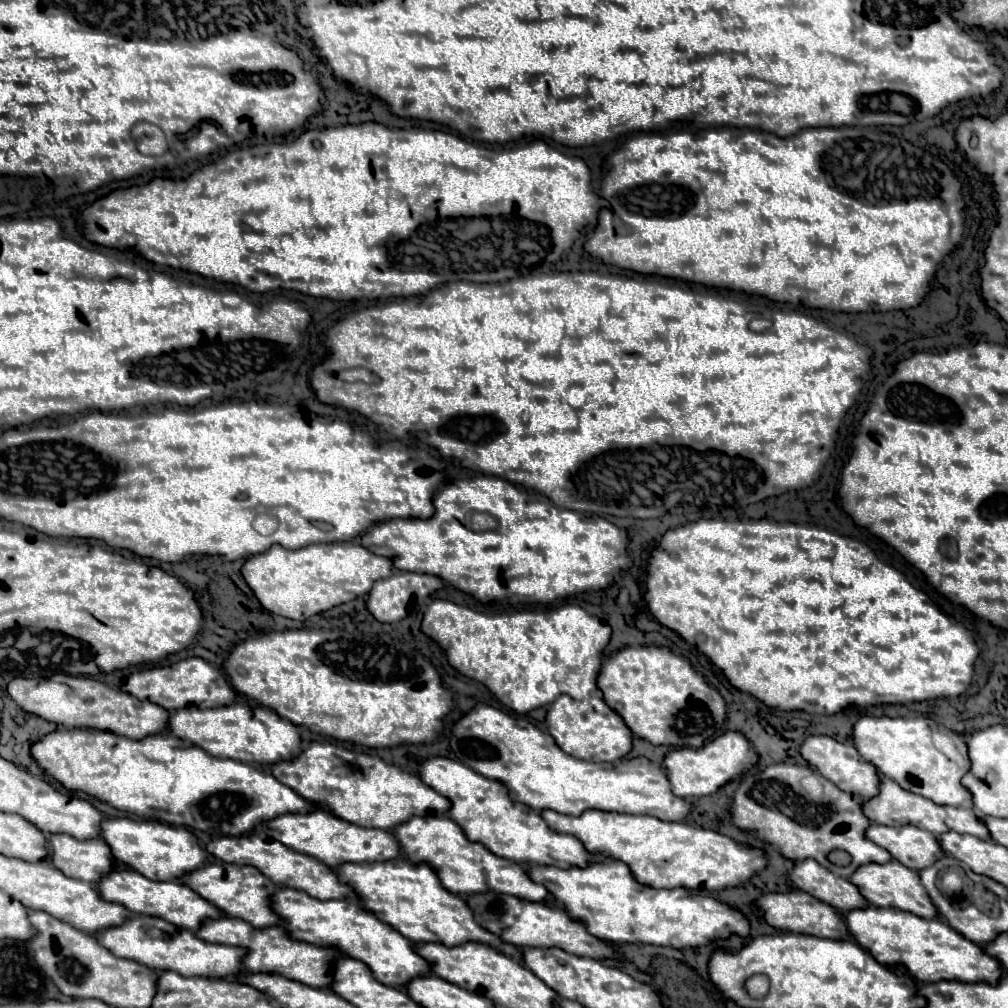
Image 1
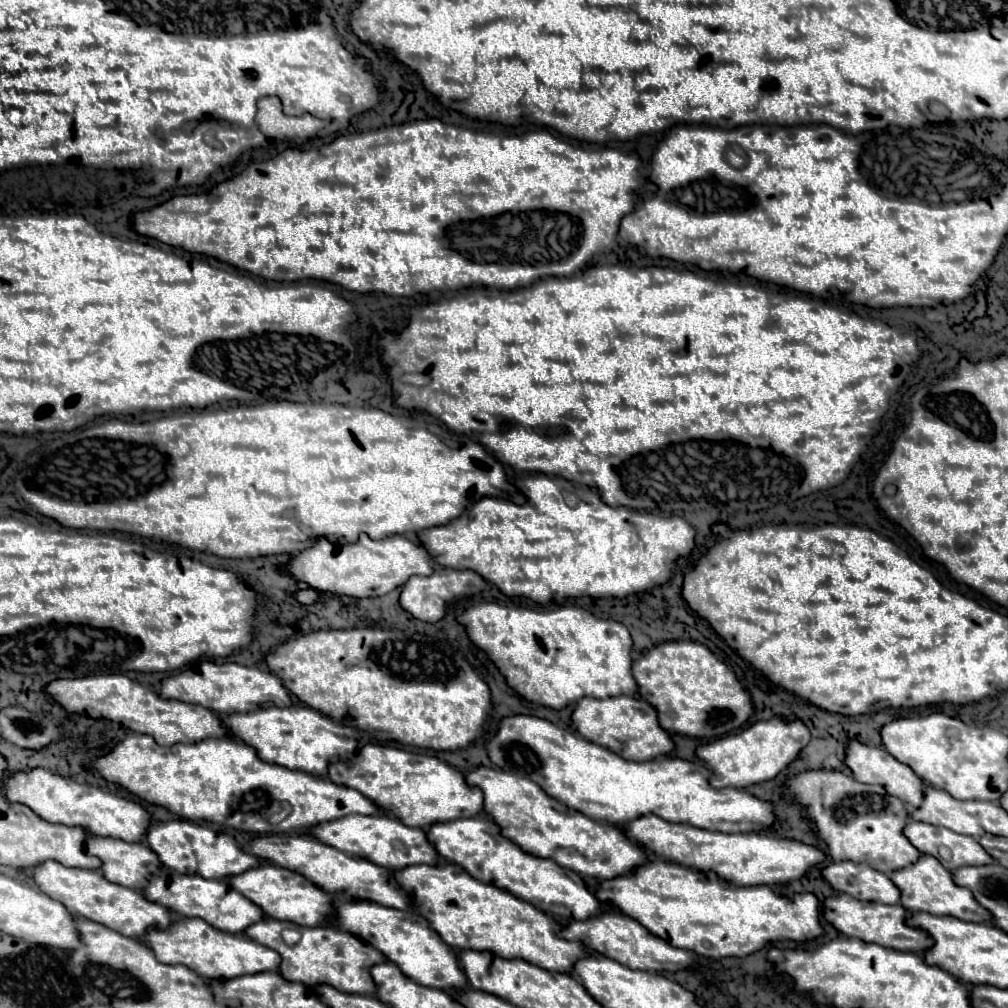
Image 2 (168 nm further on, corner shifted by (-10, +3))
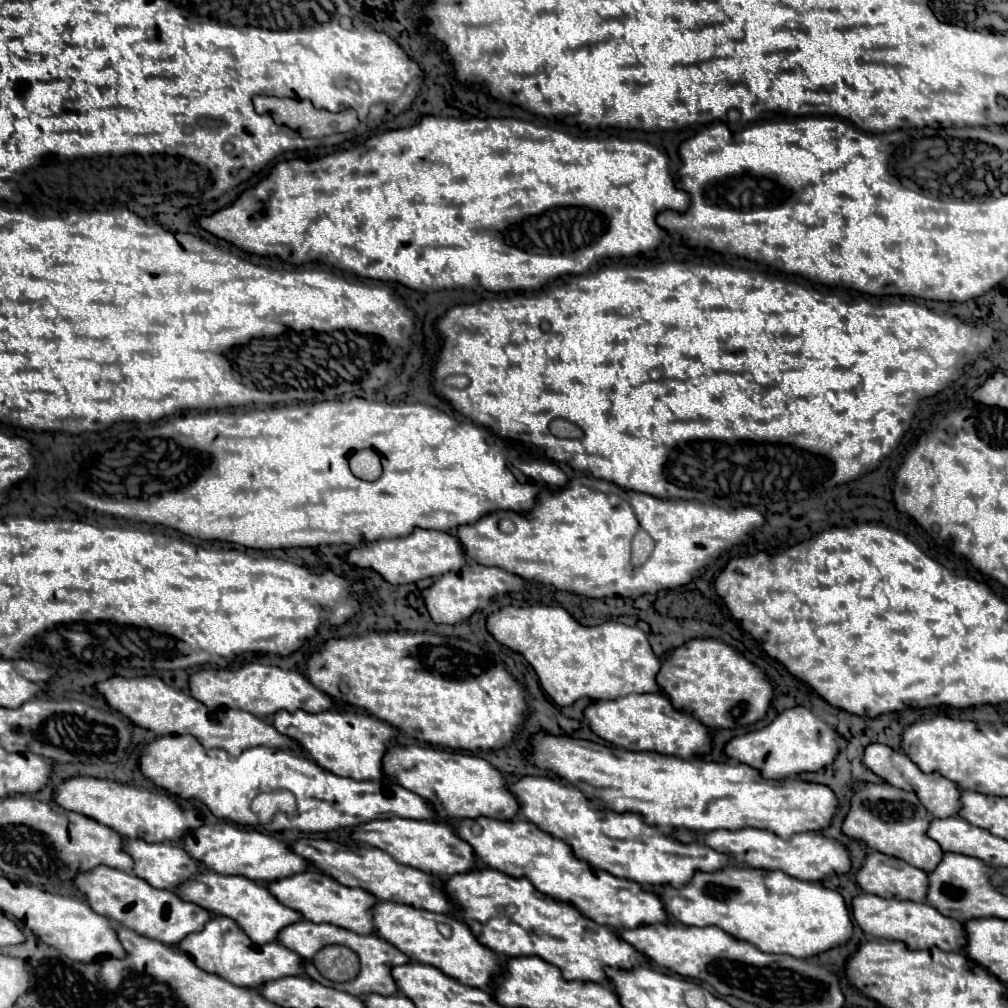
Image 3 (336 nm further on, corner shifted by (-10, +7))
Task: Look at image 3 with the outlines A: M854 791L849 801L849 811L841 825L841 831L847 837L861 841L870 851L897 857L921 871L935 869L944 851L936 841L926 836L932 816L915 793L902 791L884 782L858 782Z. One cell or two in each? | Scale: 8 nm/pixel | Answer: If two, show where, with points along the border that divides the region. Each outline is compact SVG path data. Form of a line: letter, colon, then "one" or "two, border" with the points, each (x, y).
A: one

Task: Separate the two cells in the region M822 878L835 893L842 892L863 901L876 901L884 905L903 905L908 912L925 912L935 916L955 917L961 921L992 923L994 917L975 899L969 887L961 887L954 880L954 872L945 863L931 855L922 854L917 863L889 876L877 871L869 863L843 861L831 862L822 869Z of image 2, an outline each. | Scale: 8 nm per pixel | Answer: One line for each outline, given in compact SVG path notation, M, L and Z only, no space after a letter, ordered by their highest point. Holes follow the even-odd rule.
M922 854L917 863L889 875L893 883L901 889L900 905L908 912L925 912L935 916L955 917L961 921L992 923L994 917L988 909L975 899L969 887L961 887L954 880L954 872L946 868L945 863L931 855Z
M831 862L822 869L822 878L835 893L842 892L863 901L876 901L884 905L898 905L901 889L885 873L869 863Z

